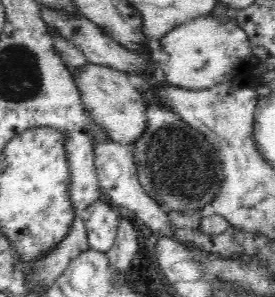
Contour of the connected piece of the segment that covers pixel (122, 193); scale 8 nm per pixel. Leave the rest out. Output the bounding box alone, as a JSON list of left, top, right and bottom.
[94,139,175,238]

